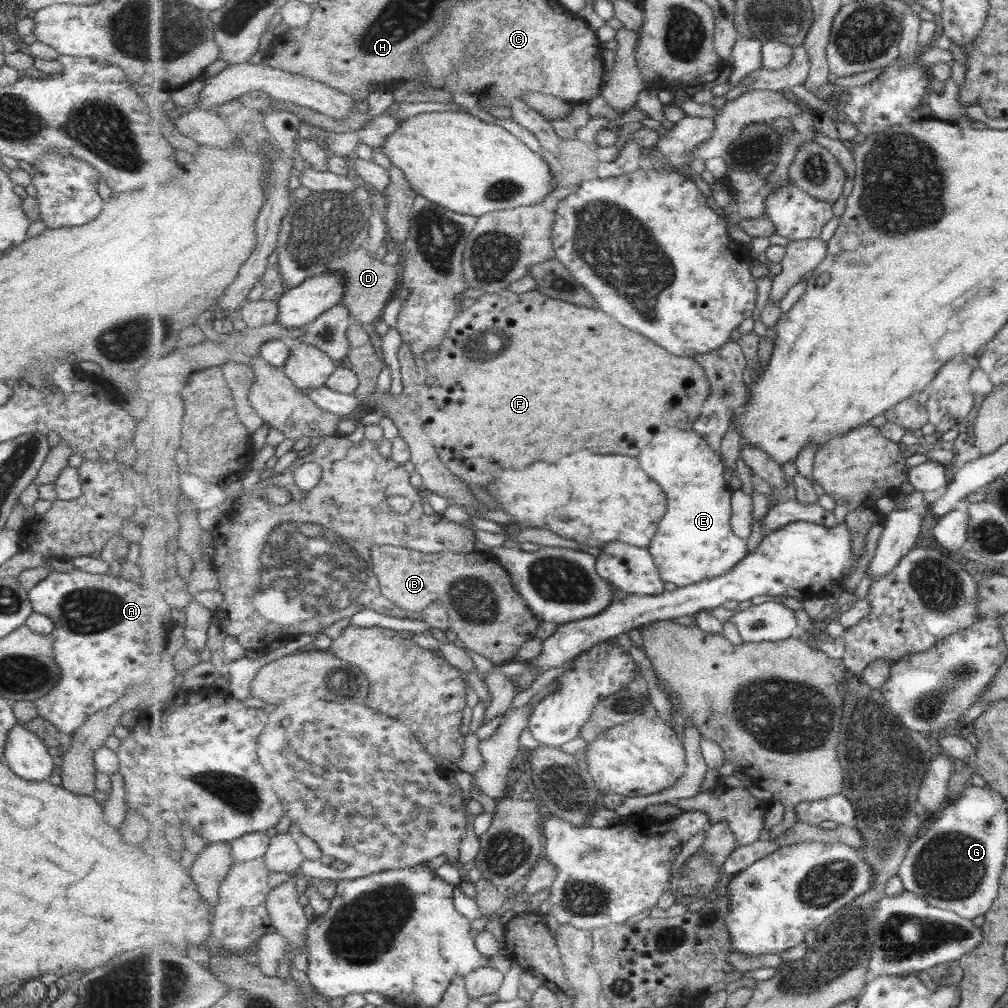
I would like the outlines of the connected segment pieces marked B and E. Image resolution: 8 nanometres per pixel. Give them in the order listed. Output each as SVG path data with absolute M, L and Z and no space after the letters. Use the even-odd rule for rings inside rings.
M393 545L371 546L371 558L376 567L377 576L381 579L381 592L397 603L397 606L409 612L423 612L431 603L441 602L450 617L450 629L458 638L458 642L467 650L472 650L487 658L494 666L509 661L520 660L517 650L537 634L537 626L541 618L533 614L524 595L516 589L512 582L512 575L500 563L497 556L473 551L467 554L453 551L440 553L422 553L410 548Z
M692 428L669 429L657 434L641 451L638 458L640 466L651 479L655 479L668 495L668 512L661 519L657 534L651 541L649 552L660 570L665 582L672 582L678 587L686 587L707 578L715 578L733 570L738 562L747 555L747 544L733 532L732 493L734 491L726 480L726 468L721 453L709 446L704 435Z

